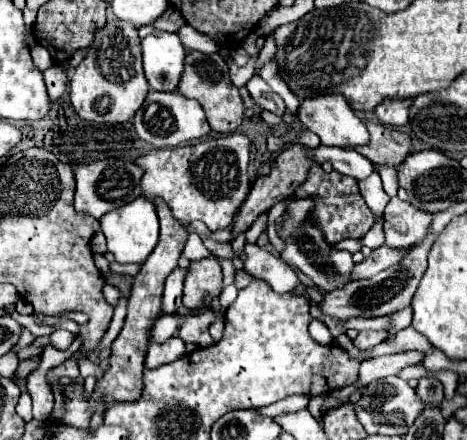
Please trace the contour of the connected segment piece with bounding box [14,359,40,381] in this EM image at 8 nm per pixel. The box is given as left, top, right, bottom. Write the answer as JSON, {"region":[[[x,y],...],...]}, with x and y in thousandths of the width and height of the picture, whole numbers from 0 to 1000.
{"region":[[[56,816],[56,820],[43,820],[43,834],[39,834],[39,843],[34,843],[34,861],[43,861],[43,866],[51,866],[73,839],[81,839],[86,834],[86,820],[81,816]]]}

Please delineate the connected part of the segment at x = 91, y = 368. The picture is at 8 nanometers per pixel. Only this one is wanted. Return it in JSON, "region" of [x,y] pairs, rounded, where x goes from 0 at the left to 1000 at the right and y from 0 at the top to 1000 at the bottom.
{"region":[[[180,818],[169,825],[169,845],[173,857],[188,857],[188,852],[210,852],[210,861],[218,857],[218,839],[214,839],[214,830],[197,825],[191,818]]]}

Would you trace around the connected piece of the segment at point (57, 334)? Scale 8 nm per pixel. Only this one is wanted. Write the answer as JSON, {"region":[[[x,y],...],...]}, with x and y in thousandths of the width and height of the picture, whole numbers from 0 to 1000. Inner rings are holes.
{"region":[[[120,748],[105,761],[105,768],[113,789],[118,789],[122,795],[139,798],[154,782],[161,764],[139,748]]]}

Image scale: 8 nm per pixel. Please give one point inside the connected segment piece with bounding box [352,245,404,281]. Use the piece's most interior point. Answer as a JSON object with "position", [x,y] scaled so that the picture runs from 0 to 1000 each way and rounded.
{"position":[820,584]}

